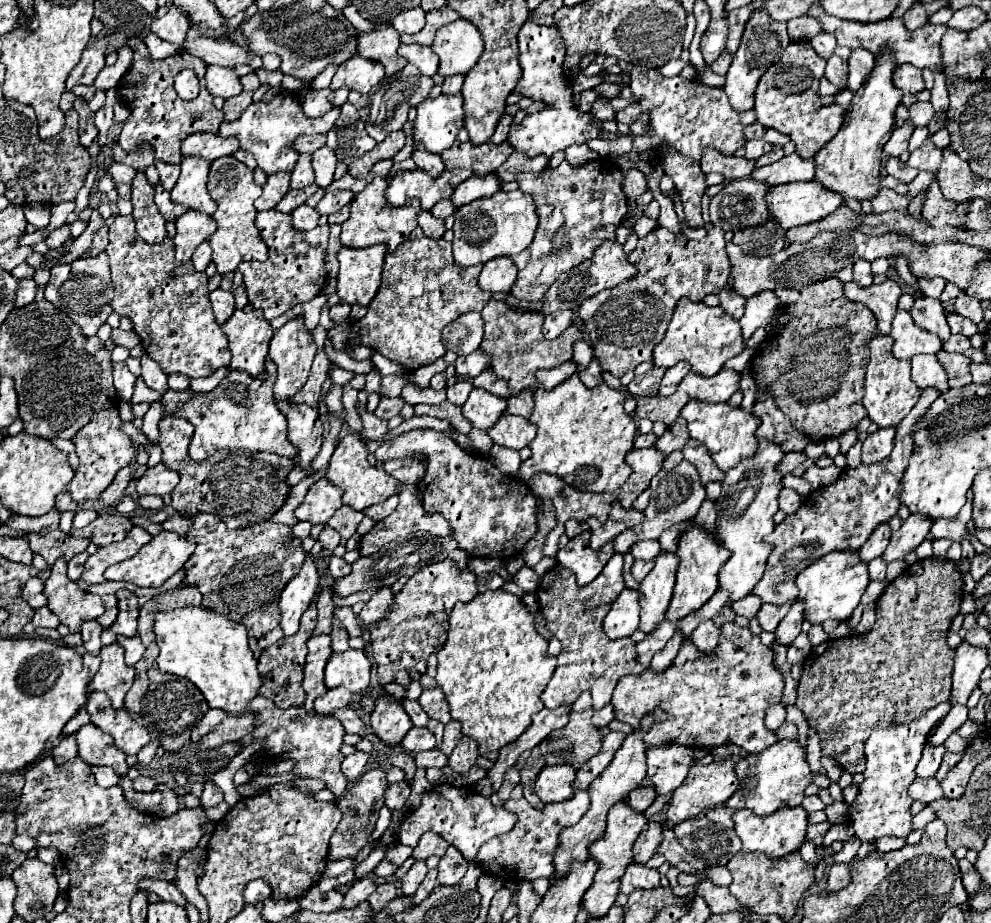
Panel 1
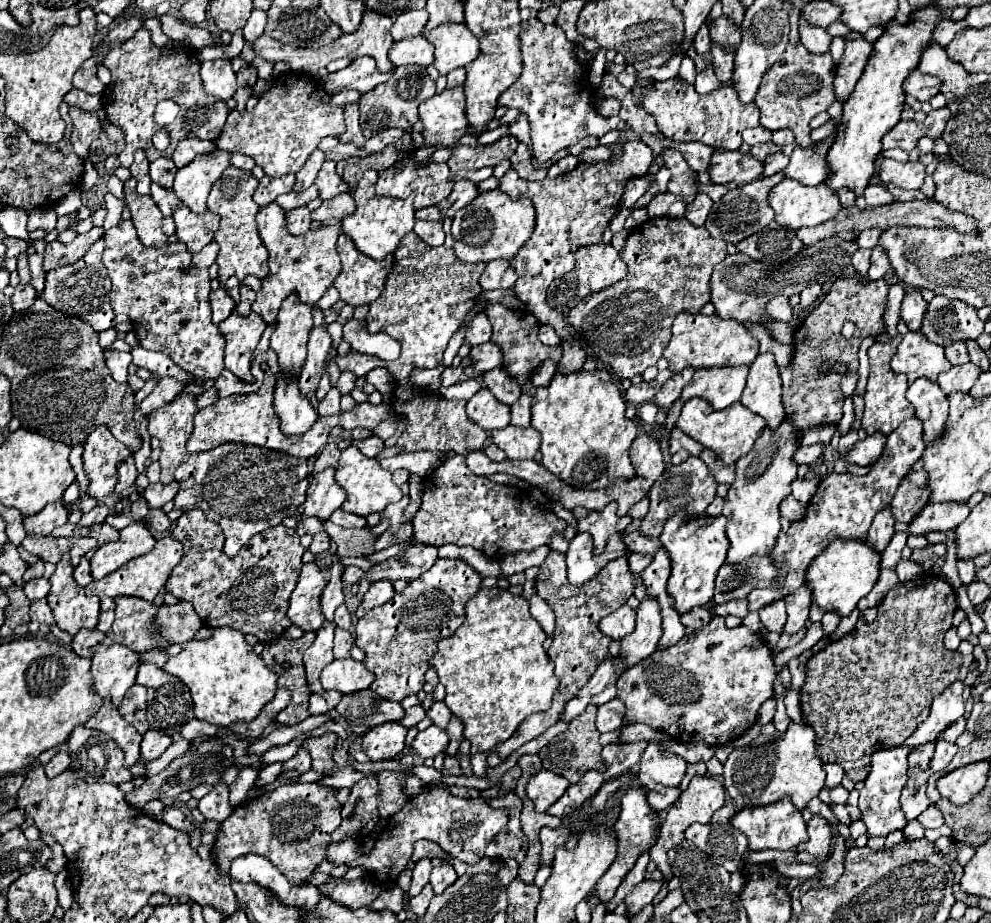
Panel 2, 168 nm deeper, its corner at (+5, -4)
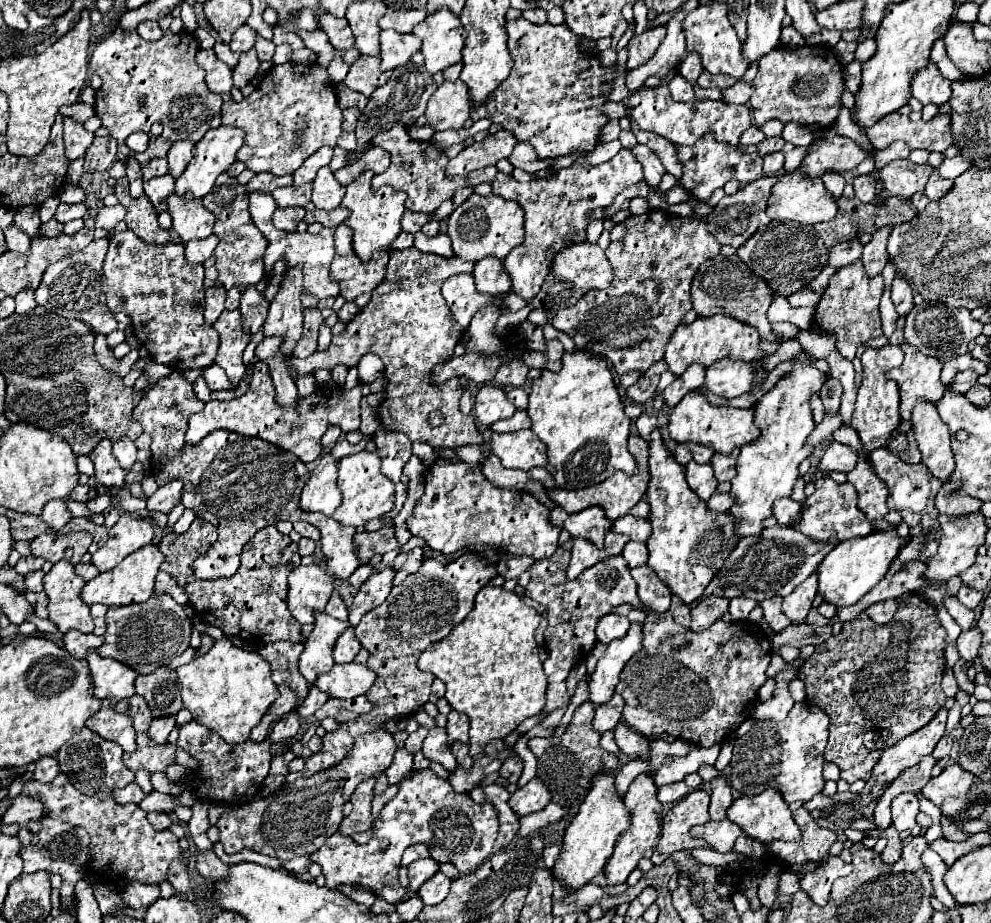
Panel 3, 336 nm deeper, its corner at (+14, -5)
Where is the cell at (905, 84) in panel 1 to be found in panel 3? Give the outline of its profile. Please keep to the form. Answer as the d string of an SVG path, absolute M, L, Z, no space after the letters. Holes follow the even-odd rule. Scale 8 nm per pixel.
M934 63L916 73L912 81L912 97L916 97L922 105L928 103L944 105L950 101L950 95L952 95L952 81L944 79Z

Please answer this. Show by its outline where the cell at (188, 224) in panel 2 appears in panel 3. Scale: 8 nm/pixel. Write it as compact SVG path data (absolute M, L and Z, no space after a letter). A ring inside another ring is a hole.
M172 193L168 197L168 211L172 213L174 225L172 229L178 233L182 243L188 243L190 239L206 239L212 235L214 217L210 211L202 205L200 199L186 195Z

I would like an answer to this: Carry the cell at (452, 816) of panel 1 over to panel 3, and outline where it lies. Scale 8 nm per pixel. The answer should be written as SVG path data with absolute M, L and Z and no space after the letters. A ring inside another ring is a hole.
M422 769L422 771L410 771L398 785L398 793L394 799L390 799L382 811L378 813L378 819L374 821L372 829L372 839L366 845L358 845L352 841L352 837L344 837L340 833L334 833L332 837L326 839L326 843L310 855L310 861L320 863L322 873L326 877L326 885L330 889L338 885L362 885L370 889L374 895L386 899L388 903L400 903L406 895L404 887L398 881L398 869L400 869L400 857L406 847L414 843L424 843L432 859L438 863L452 863L460 873L474 873L494 851L494 841L498 837L498 819L496 819L496 809L492 803L474 803L468 793L456 793L452 785L446 779L440 779L432 769Z

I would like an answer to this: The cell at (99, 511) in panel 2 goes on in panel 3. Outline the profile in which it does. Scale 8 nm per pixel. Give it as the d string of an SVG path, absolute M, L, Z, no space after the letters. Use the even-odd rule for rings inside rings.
M106 493L106 495L96 495L96 497L90 499L86 505L88 505L90 513L102 513L102 511L110 505L110 495L108 495L108 493Z

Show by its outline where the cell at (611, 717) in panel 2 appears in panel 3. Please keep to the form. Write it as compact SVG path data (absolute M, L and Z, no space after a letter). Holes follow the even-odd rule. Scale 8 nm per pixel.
M618 693L612 697L610 703L596 707L596 717L592 723L594 729L598 729L598 733L612 731L622 717L622 707L624 707L624 699Z

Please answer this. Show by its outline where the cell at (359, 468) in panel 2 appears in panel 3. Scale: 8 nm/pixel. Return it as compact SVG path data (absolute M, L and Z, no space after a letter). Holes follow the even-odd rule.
M360 451L356 455L348 455L340 459L340 471L338 471L338 487L344 495L342 505L334 511L334 519L342 525L360 527L370 519L380 519L382 515L390 513L394 509L394 483L380 471L380 461L376 453Z

